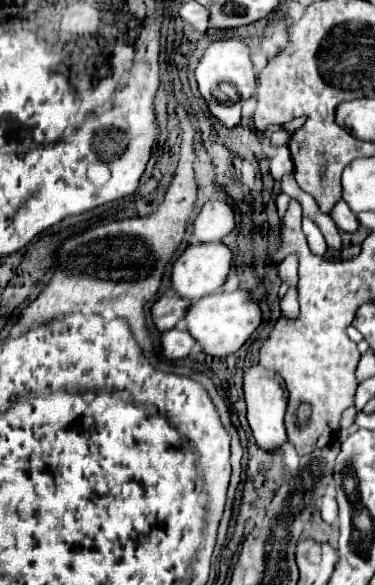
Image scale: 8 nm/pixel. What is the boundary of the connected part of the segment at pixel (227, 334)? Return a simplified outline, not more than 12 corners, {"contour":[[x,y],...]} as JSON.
{"contour":[[238,289],[194,301],[188,333],[210,357],[238,351],[260,307]]}

